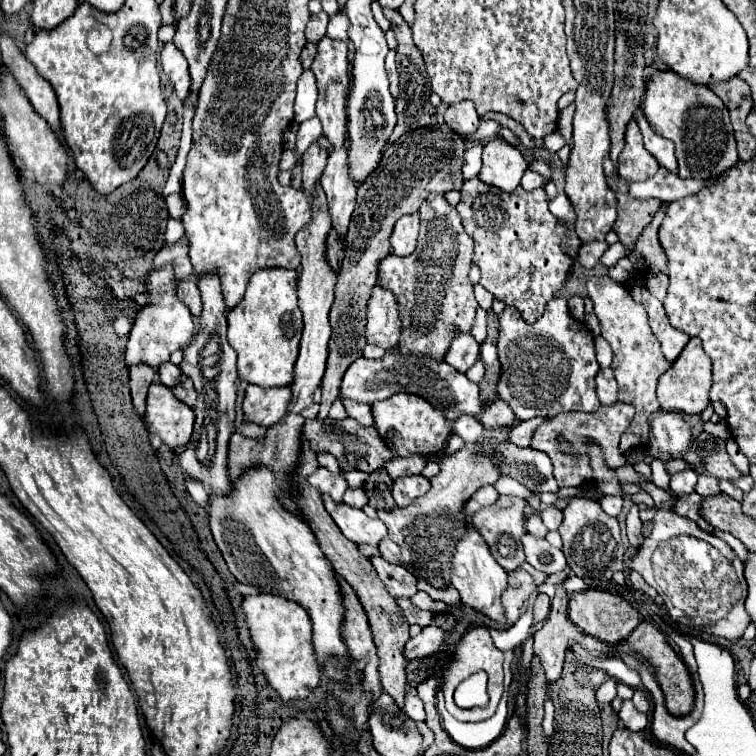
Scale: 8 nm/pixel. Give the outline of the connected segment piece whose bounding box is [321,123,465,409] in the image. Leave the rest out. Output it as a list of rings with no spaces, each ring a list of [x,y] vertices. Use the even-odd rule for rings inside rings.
[[[445,123],[421,127],[401,135],[393,141],[379,167],[367,177],[367,181],[357,191],[355,215],[351,219],[349,233],[345,237],[345,257],[341,261],[341,269],[335,283],[335,301],[329,311],[331,321],[331,339],[329,339],[329,357],[327,369],[321,381],[321,409],[329,409],[331,403],[339,397],[341,379],[347,367],[359,357],[359,351],[365,347],[365,309],[367,309],[367,295],[371,295],[371,287],[377,281],[379,261],[391,253],[389,235],[393,225],[399,217],[415,213],[419,203],[429,193],[447,193],[447,191],[461,191],[465,143],[463,139],[449,129]]]

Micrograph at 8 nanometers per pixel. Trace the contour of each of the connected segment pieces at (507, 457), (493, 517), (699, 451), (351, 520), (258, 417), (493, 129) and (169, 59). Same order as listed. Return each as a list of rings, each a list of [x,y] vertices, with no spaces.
[[[513,443],[503,447],[503,475],[509,475],[523,483],[531,491],[557,493],[559,485],[553,479],[551,459],[541,451],[519,449]]]
[[[501,495],[497,499],[495,505],[489,505],[489,507],[483,507],[479,509],[475,515],[473,515],[473,527],[483,535],[493,559],[505,569],[505,571],[511,571],[515,567],[519,567],[523,561],[525,561],[525,555],[523,555],[523,545],[521,545],[521,537],[525,535],[525,505],[527,501],[521,497],[513,497],[513,495]]]
[[[707,433],[699,435],[693,441],[691,449],[683,455],[683,459],[689,461],[693,471],[699,475],[711,475],[729,481],[737,481],[741,477],[741,471],[731,463],[725,451],[725,441]]]
[[[321,495],[327,513],[333,517],[341,533],[353,543],[369,543],[379,545],[379,541],[387,535],[387,527],[373,517],[367,517],[361,509],[349,507],[347,503],[333,503],[329,495]]]
[[[249,385],[243,401],[245,419],[263,427],[271,427],[285,415],[289,401],[291,401],[289,387],[265,389],[259,385]]]
[[[481,121],[479,123],[479,127],[477,127],[477,131],[469,137],[469,139],[465,139],[465,141],[477,141],[477,143],[487,143],[489,139],[493,139],[495,135],[497,135],[497,129],[499,129],[501,125],[497,125],[495,121]]]
[[[165,43],[163,51],[161,51],[161,65],[163,65],[163,71],[169,75],[177,97],[181,101],[185,101],[189,95],[189,89],[191,89],[191,77],[189,77],[189,69],[187,69],[187,59],[173,43]]]

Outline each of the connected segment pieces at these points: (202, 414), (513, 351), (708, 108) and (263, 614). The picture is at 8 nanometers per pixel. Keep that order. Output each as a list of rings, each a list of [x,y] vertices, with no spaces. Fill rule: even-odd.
[[[207,275],[197,279],[197,287],[203,299],[203,313],[199,317],[199,331],[191,345],[183,349],[181,371],[189,377],[197,391],[197,401],[193,405],[195,411],[195,427],[191,441],[185,451],[179,455],[179,467],[185,475],[199,479],[205,487],[211,487],[215,493],[231,491],[231,479],[227,475],[227,443],[233,433],[235,421],[235,397],[237,397],[237,355],[235,349],[227,343],[227,309],[223,303],[221,287],[217,275]]]
[[[551,299],[543,317],[535,321],[535,325],[525,323],[515,307],[505,307],[505,311],[499,315],[497,349],[501,361],[497,397],[513,409],[513,415],[519,421],[541,415],[555,417],[569,411],[591,413],[601,407],[599,399],[595,397],[599,363],[595,359],[593,337],[571,317],[567,299]],[[565,359],[569,365],[565,365]]]
[[[669,69],[659,71],[647,81],[641,109],[653,131],[675,143],[679,177],[713,179],[739,161],[729,113],[723,101],[709,87],[695,87]]]
[[[261,593],[249,595],[243,601],[253,645],[257,649],[257,665],[265,673],[269,685],[285,699],[305,699],[307,687],[317,687],[321,667],[311,645],[311,619],[307,611],[285,597]]]

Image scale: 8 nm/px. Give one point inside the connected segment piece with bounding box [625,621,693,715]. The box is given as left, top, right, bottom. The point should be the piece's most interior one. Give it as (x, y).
(673, 676)

